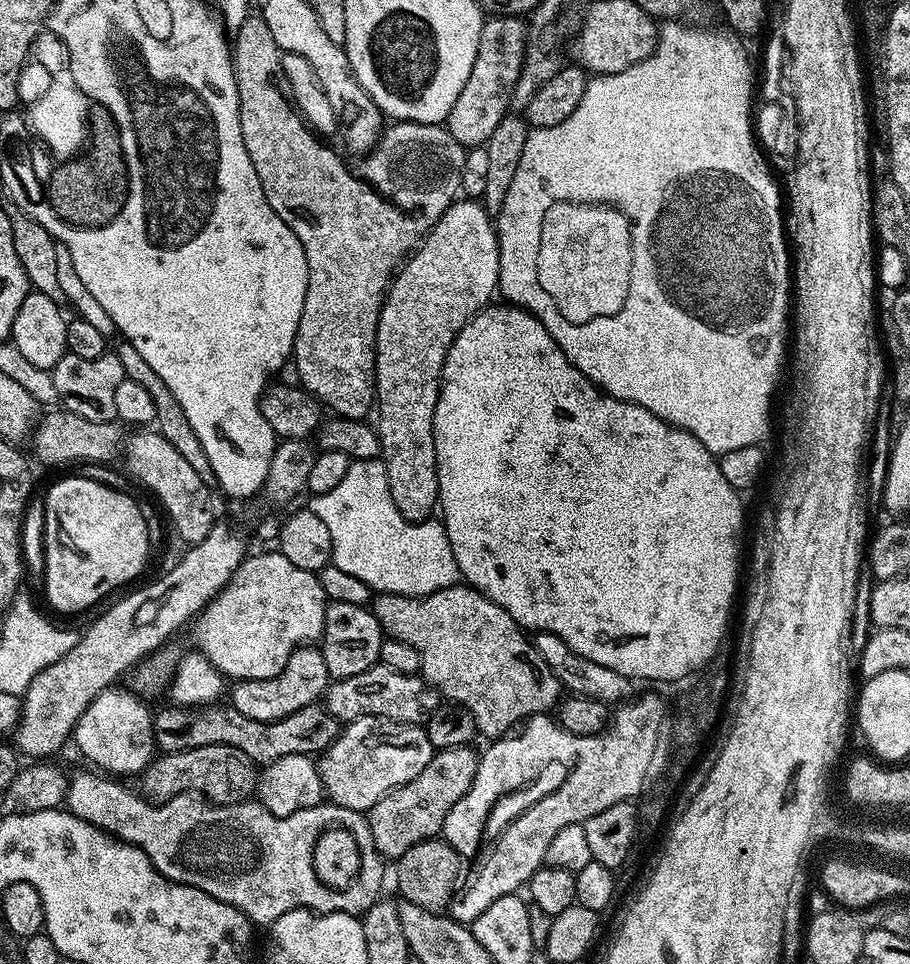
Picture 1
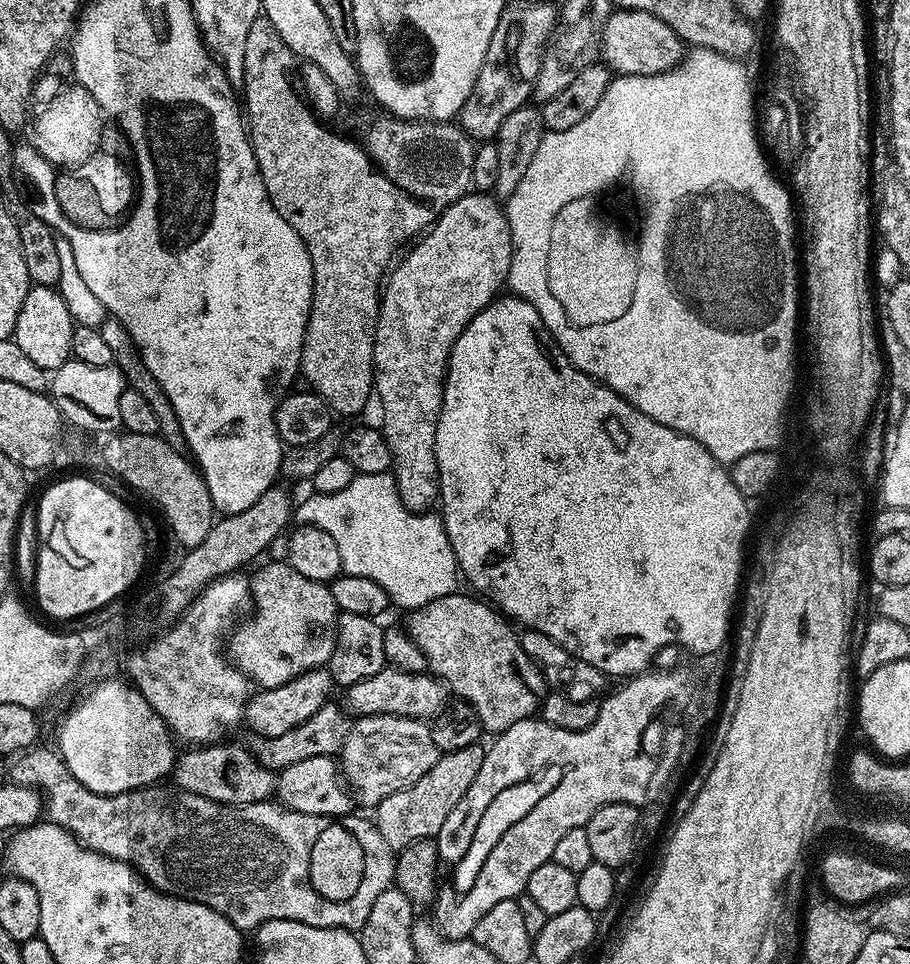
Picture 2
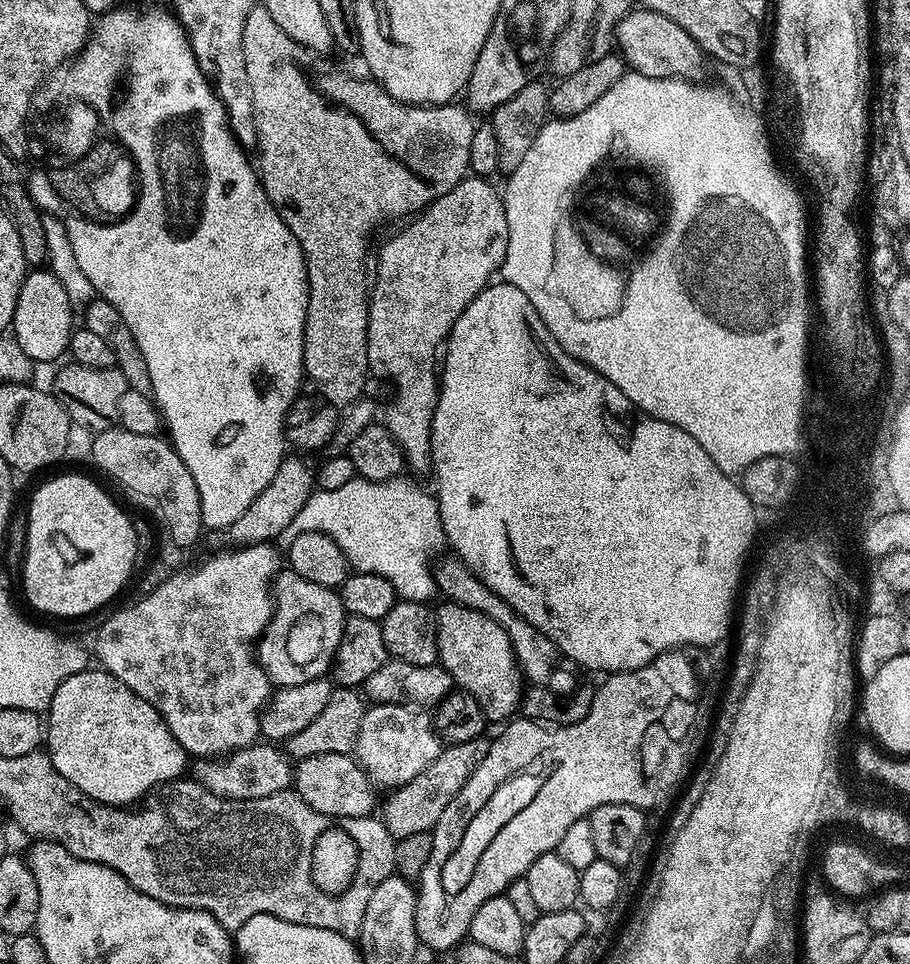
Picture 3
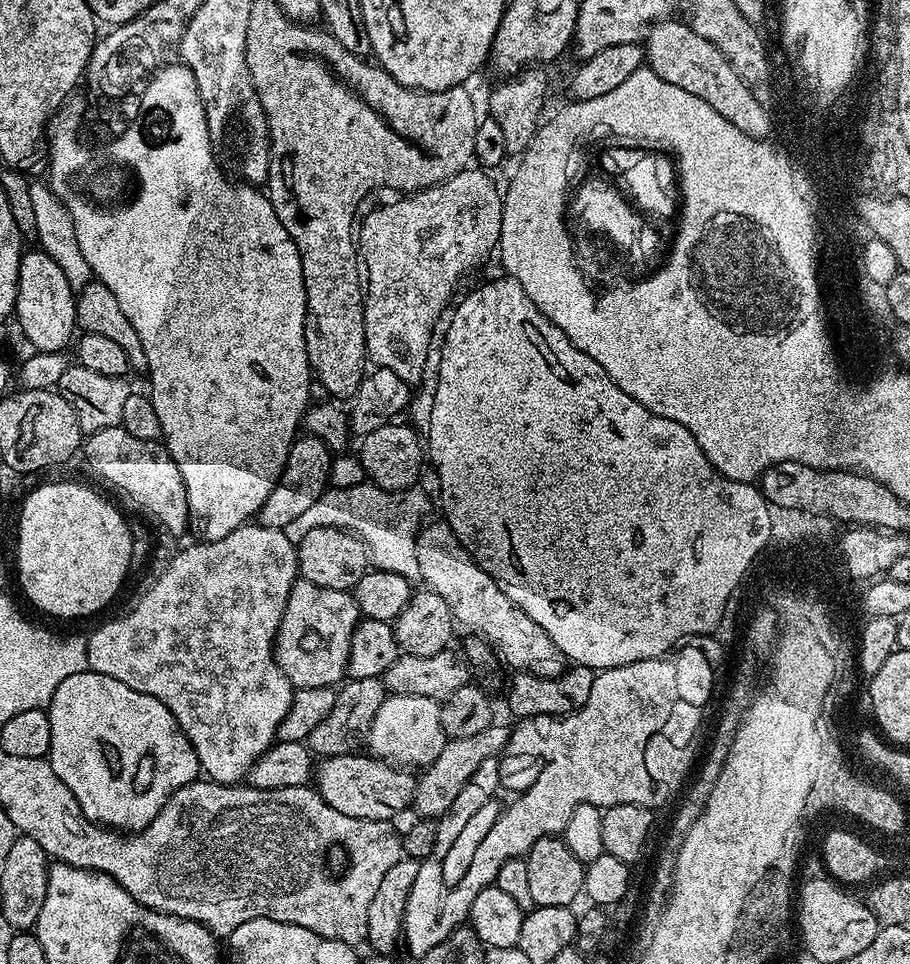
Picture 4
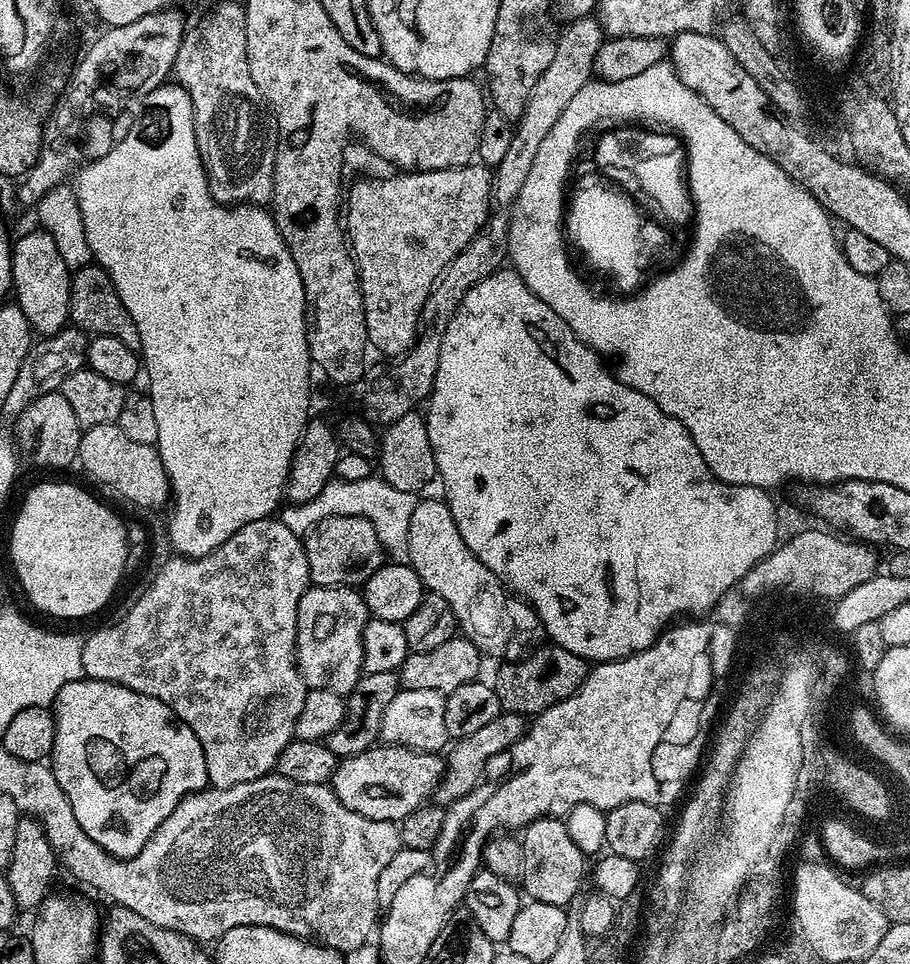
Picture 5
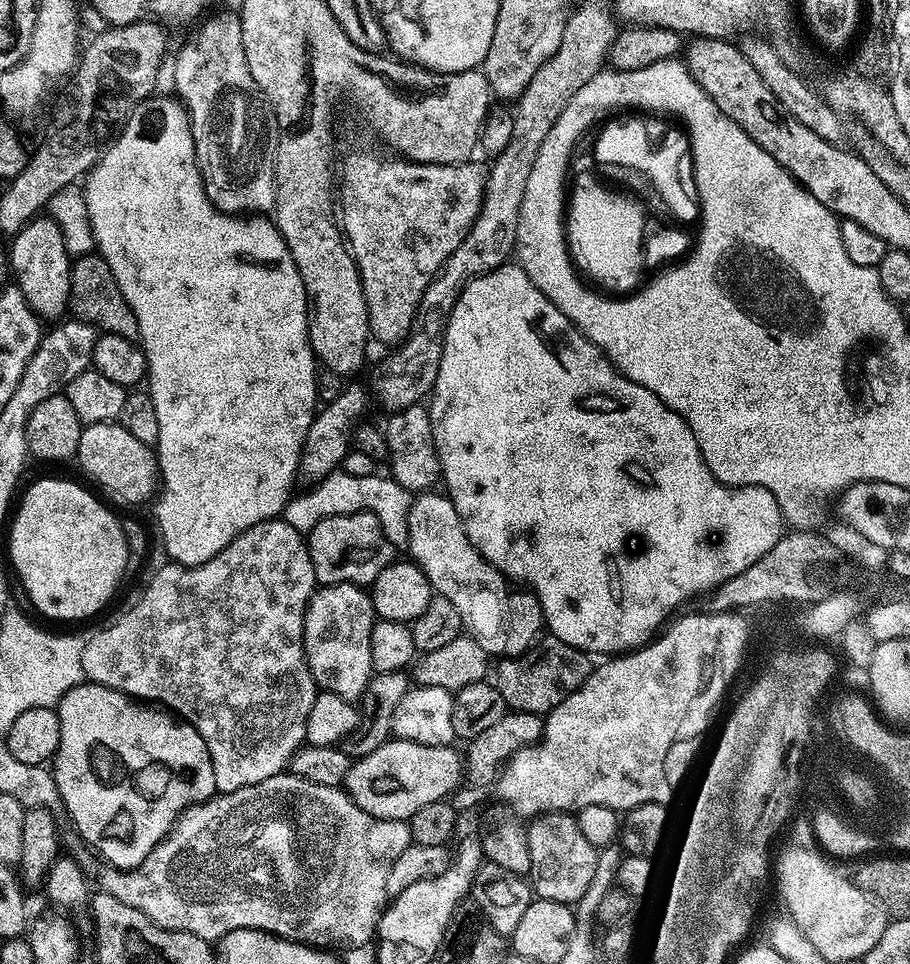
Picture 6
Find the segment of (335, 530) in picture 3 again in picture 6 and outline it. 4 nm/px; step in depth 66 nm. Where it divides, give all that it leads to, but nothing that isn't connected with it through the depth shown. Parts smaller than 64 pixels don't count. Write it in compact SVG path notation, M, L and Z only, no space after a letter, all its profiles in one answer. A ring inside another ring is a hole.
M342 470L331 472L329 476L312 486L309 492L304 492L301 496L299 493L288 503L284 507L282 518L287 524L294 526L294 530L306 534L324 516L372 512L378 518L378 522L382 522L382 530L388 535L392 545L397 550L403 549L408 542L408 504L406 499L404 500L406 492L395 480L380 479L379 475L354 478L354 474L346 474Z

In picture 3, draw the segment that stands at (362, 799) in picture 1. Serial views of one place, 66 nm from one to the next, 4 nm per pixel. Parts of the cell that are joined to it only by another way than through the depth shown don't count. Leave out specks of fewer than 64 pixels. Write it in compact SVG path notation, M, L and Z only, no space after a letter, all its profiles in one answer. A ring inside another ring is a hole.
M373 703L362 718L354 749L354 759L363 768L373 785L395 790L418 778L434 758L438 758L442 741L427 711L407 704Z

